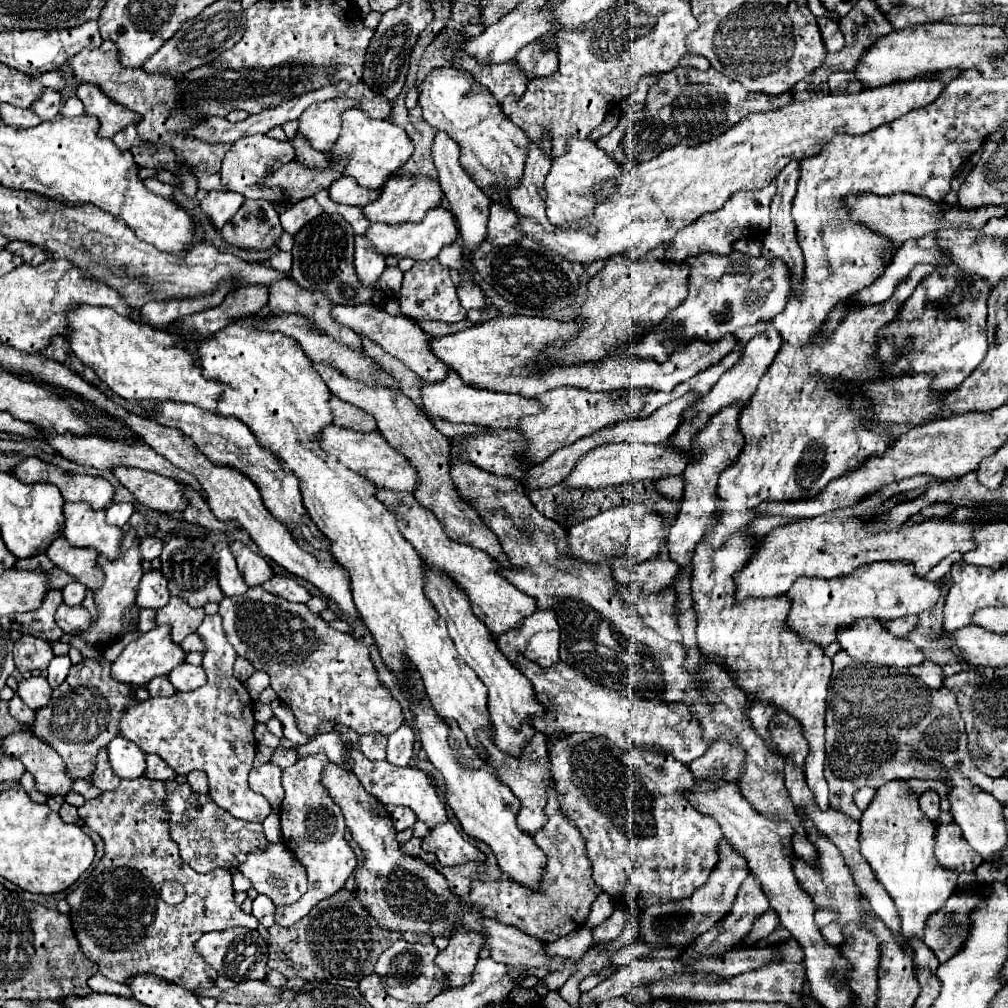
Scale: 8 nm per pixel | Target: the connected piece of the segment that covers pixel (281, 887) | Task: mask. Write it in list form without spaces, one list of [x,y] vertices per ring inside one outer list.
[[[268,843],[264,849],[254,849],[246,855],[246,861],[240,863],[236,869],[230,869],[232,873],[242,873],[246,879],[252,881],[252,887],[258,893],[268,895],[274,905],[288,905],[296,899],[300,899],[300,895],[304,895],[304,891],[308,889],[306,885],[306,871],[300,865],[300,861],[292,855],[292,851],[288,851],[288,847],[284,847],[284,843]]]

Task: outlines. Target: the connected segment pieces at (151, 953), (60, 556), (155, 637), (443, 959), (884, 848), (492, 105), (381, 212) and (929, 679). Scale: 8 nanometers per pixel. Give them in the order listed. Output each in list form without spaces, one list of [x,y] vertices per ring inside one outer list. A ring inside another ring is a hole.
[[[146,777],[122,779],[114,791],[100,793],[96,799],[88,799],[78,808],[78,814],[84,823],[96,831],[104,841],[104,857],[90,873],[90,877],[78,885],[68,897],[70,919],[80,943],[82,953],[98,965],[98,971],[118,983],[124,983],[140,973],[152,973],[168,983],[174,983],[184,989],[210,989],[218,977],[216,969],[212,969],[196,951],[194,941],[204,931],[228,929],[228,927],[258,927],[258,919],[254,915],[246,915],[240,905],[234,901],[232,875],[228,869],[214,869],[208,873],[196,873],[188,863],[178,855],[176,843],[168,833],[168,811],[162,807],[164,801],[164,783],[150,781]],[[164,881],[178,881],[184,885],[186,897],[178,905],[168,905],[160,897],[160,889]]]
[[[58,537],[48,545],[46,555],[58,569],[66,571],[74,581],[84,583],[88,589],[94,591],[96,583],[100,583],[100,571],[96,571],[96,551],[72,547],[64,537]]]
[[[158,625],[152,631],[142,633],[138,639],[134,639],[132,643],[128,643],[124,647],[124,651],[120,653],[120,657],[112,663],[112,677],[116,681],[140,687],[140,685],[146,685],[148,679],[168,675],[168,671],[172,671],[176,665],[184,663],[184,657],[186,657],[186,653],[182,651],[182,647],[176,645],[176,643],[172,643],[168,625]]]
[[[456,931],[450,937],[448,947],[436,955],[436,965],[448,975],[448,979],[452,979],[452,987],[468,983],[482,947],[484,941],[478,933]]]
[[[894,779],[876,789],[874,799],[860,819],[860,853],[894,899],[902,917],[900,933],[906,939],[922,939],[926,917],[942,907],[956,889],[960,873],[940,867],[934,855],[934,843],[936,825],[922,813],[918,795],[908,783]]]
[[[456,67],[432,69],[420,85],[418,105],[422,107],[422,117],[434,129],[448,131],[448,135],[452,135],[452,139],[464,147],[464,155],[460,155],[462,167],[480,187],[500,183],[500,187],[506,191],[510,185],[520,181],[528,137],[502,113],[492,93],[484,85],[476,83],[468,71],[458,71]]]
[[[390,177],[386,181],[386,185],[382,187],[382,195],[380,199],[376,199],[376,203],[370,203],[366,207],[362,207],[364,217],[370,223],[386,223],[386,225],[400,225],[400,223],[420,223],[422,217],[426,215],[426,211],[434,209],[440,205],[442,201],[442,189],[438,181],[432,181],[428,177]]]
[[[924,661],[920,665],[914,665],[908,669],[912,675],[916,675],[918,679],[922,679],[928,687],[942,687],[942,681],[944,681],[944,673],[942,673],[942,667],[932,663],[932,661]]]

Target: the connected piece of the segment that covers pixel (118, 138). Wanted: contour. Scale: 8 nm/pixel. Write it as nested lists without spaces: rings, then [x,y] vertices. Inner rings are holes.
[[[130,125],[130,127],[122,129],[120,133],[116,133],[116,135],[114,135],[114,143],[116,143],[120,149],[128,149],[128,147],[132,147],[132,145],[138,145],[138,147],[150,145],[150,141],[140,139],[140,135],[138,135],[138,131],[136,131],[134,125]]]

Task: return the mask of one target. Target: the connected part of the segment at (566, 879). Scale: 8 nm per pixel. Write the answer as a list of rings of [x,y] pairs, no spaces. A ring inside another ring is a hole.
[[[550,781],[548,801],[544,811],[548,817],[546,825],[540,831],[532,833],[534,843],[546,855],[546,867],[542,873],[540,889],[526,889],[514,879],[496,879],[490,883],[476,879],[472,881],[468,903],[476,907],[484,917],[492,917],[498,919],[500,923],[508,923],[540,941],[556,941],[584,925],[584,919],[590,913],[590,905],[600,893],[600,887],[596,887],[592,879],[592,863],[586,857],[584,839],[580,831],[560,809],[554,781]]]

